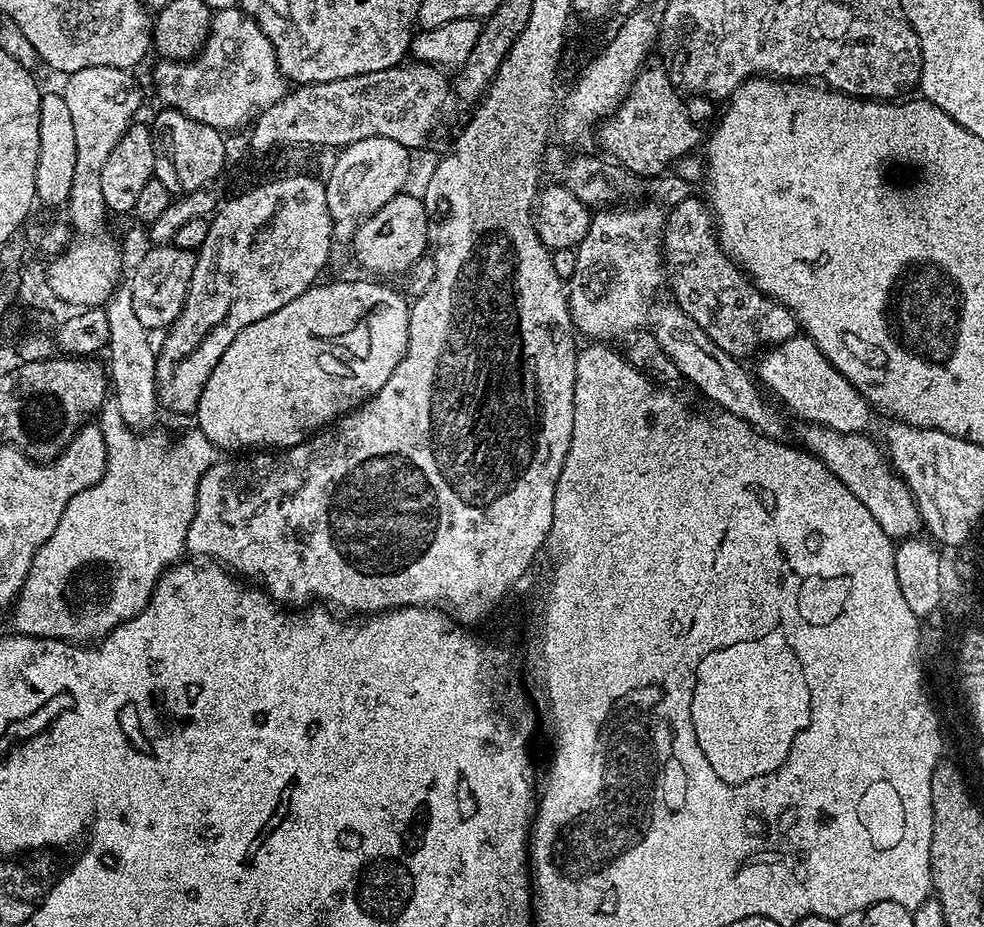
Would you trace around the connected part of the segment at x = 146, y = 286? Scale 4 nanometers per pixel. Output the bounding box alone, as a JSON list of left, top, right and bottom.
[127,244,196,330]

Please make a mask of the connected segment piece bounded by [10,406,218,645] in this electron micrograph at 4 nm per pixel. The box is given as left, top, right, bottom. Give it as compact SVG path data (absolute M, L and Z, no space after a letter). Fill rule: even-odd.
M108 406L103 409L99 413L98 423L100 429L102 430L102 438L106 442L106 446L108 447L108 461L106 462L106 470L104 471L103 478L100 479L97 484L94 486L90 486L86 490L82 490L78 494L74 494L74 498L70 498L70 502L66 506L66 510L62 510L62 518L58 522L58 526L54 529L54 534L50 534L50 538L45 542L43 546L37 548L36 553L34 554L34 558L32 559L32 565L30 566L30 570L26 574L26 582L22 586L22 590L20 591L19 596L16 598L15 604L12 605L10 609L10 617L12 616L12 624L17 633L21 636L34 636L38 640L67 640L74 644L82 644L87 645L89 642L99 642L104 639L105 636L108 635L112 629L117 628L119 624L124 624L130 618L134 618L143 608L148 607L148 603L150 602L150 598L152 597L152 591L154 590L154 586L160 580L160 575L164 572L165 568L177 563L181 559L180 555L185 555L186 545L188 542L188 527L190 526L190 522L194 518L194 510L196 509L196 495L198 494L198 482L202 478L202 474L206 470L210 470L210 466L216 463L218 459L218 450L214 445L210 443L210 441L206 438L206 434L202 434L198 430L192 430L192 432L188 432L185 436L180 436L176 440L176 444L168 444L168 440L164 436L140 436L144 434L137 434L133 429L129 428L128 423L124 421L122 418L122 414L118 414L118 410L115 406Z

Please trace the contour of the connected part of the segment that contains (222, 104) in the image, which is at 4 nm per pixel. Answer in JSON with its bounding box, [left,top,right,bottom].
[152,7,290,130]

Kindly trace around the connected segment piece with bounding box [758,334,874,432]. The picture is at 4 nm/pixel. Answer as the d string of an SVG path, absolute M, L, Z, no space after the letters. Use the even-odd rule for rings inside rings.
M803 334L791 336L767 349L759 360L759 383L763 387L765 384L790 411L797 412L801 421L821 424L839 432L864 432L867 429L874 415L873 409L810 337Z

